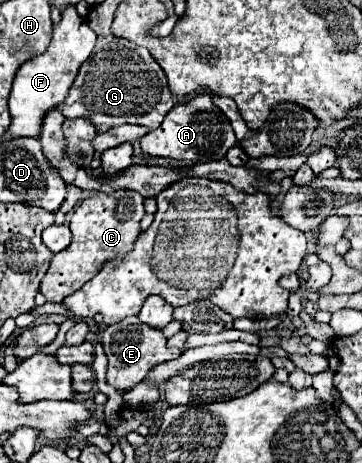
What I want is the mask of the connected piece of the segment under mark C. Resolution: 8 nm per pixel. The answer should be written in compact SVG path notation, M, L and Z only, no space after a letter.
M117 190L115 194L97 192L93 198L83 200L75 208L75 212L71 216L71 224L69 224L71 232L73 232L73 242L69 244L69 248L65 248L63 252L59 252L59 254L53 256L49 270L43 276L43 280L41 280L39 292L47 298L47 302L63 302L71 292L77 292L87 280L91 280L103 268L105 262L117 260L117 258L123 258L125 254L129 254L133 250L135 238L141 232L139 222L143 218L143 214L145 214L145 210L143 210L143 198L141 198L139 192L133 192L133 190Z

